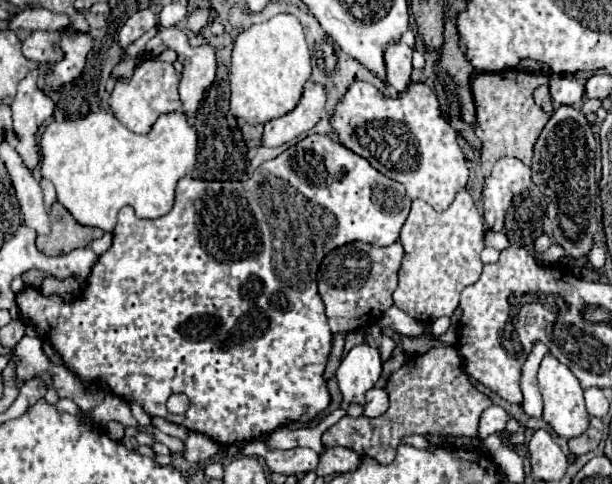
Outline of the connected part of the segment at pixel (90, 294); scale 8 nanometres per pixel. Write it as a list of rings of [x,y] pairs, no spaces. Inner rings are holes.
[[[312,134],[300,140],[296,146],[290,146],[274,160],[264,162],[254,178],[246,182],[206,182],[194,178],[182,178],[176,186],[176,202],[174,208],[156,220],[142,220],[134,214],[132,208],[122,208],[118,214],[118,224],[114,230],[114,242],[106,254],[102,254],[92,268],[92,276],[88,280],[88,288],[82,298],[74,302],[64,302],[58,296],[42,296],[34,288],[24,288],[16,294],[18,308],[22,312],[24,322],[32,322],[40,338],[48,338],[56,350],[62,354],[66,366],[82,380],[82,382],[106,382],[114,394],[122,398],[136,400],[150,416],[162,416],[174,424],[180,424],[192,432],[202,432],[220,444],[232,444],[236,440],[252,440],[256,436],[264,436],[274,432],[276,428],[292,422],[292,420],[310,420],[318,412],[322,412],[330,404],[330,394],[324,382],[324,366],[328,362],[328,354],[332,348],[332,332],[328,326],[328,318],[324,314],[324,304],[316,290],[316,272],[320,260],[342,244],[362,240],[376,246],[390,246],[400,238],[400,230],[410,212],[410,198],[402,184],[386,178],[378,170],[374,170],[368,160],[348,152],[348,148],[340,148],[330,136]],[[182,392],[190,400],[188,412],[182,416],[174,416],[168,412],[166,402],[172,394]]]

